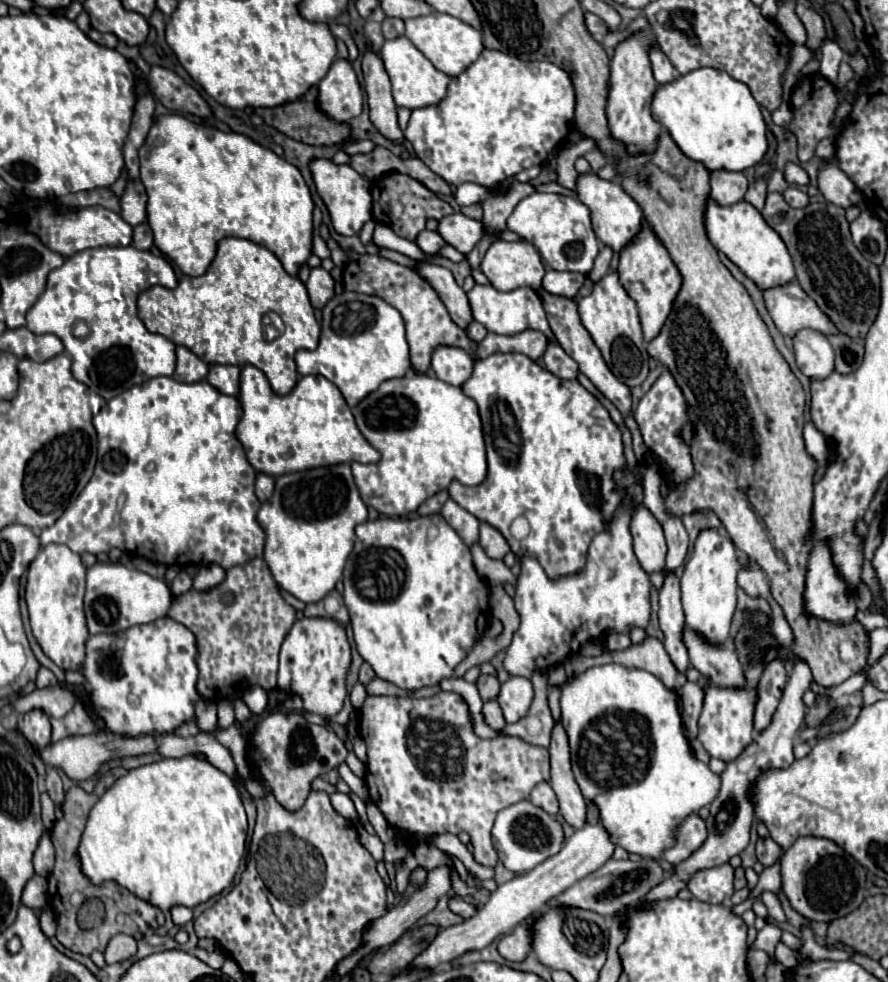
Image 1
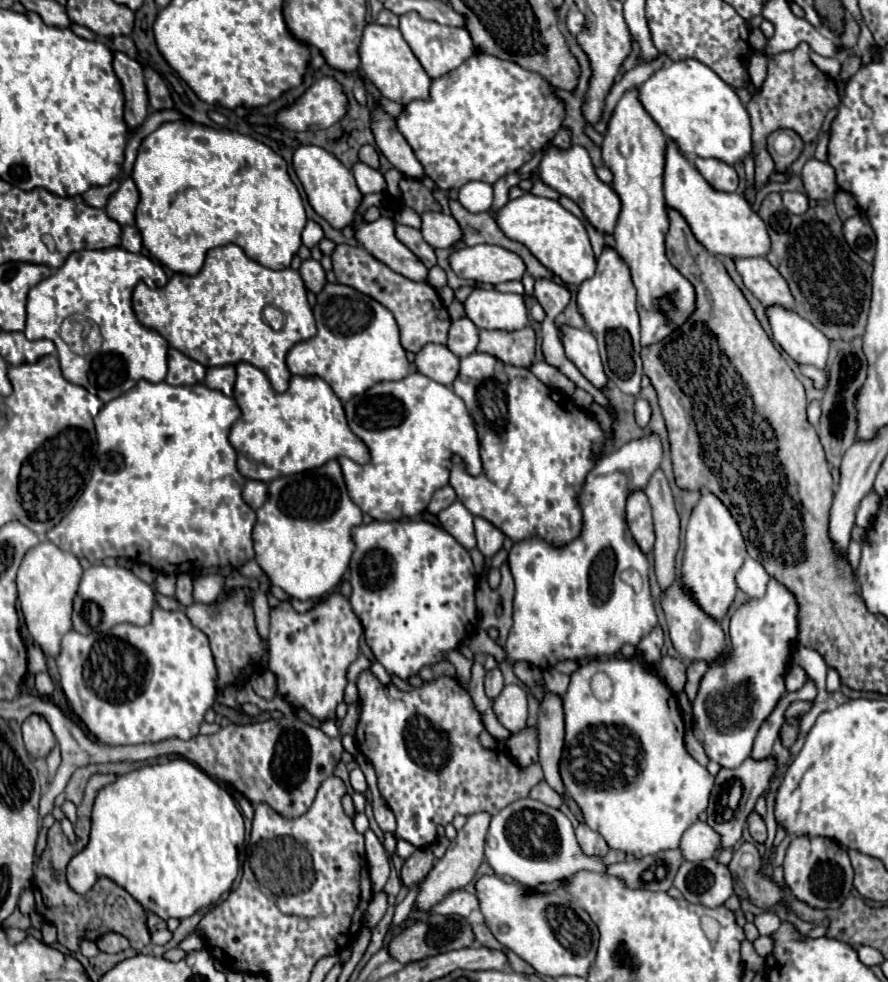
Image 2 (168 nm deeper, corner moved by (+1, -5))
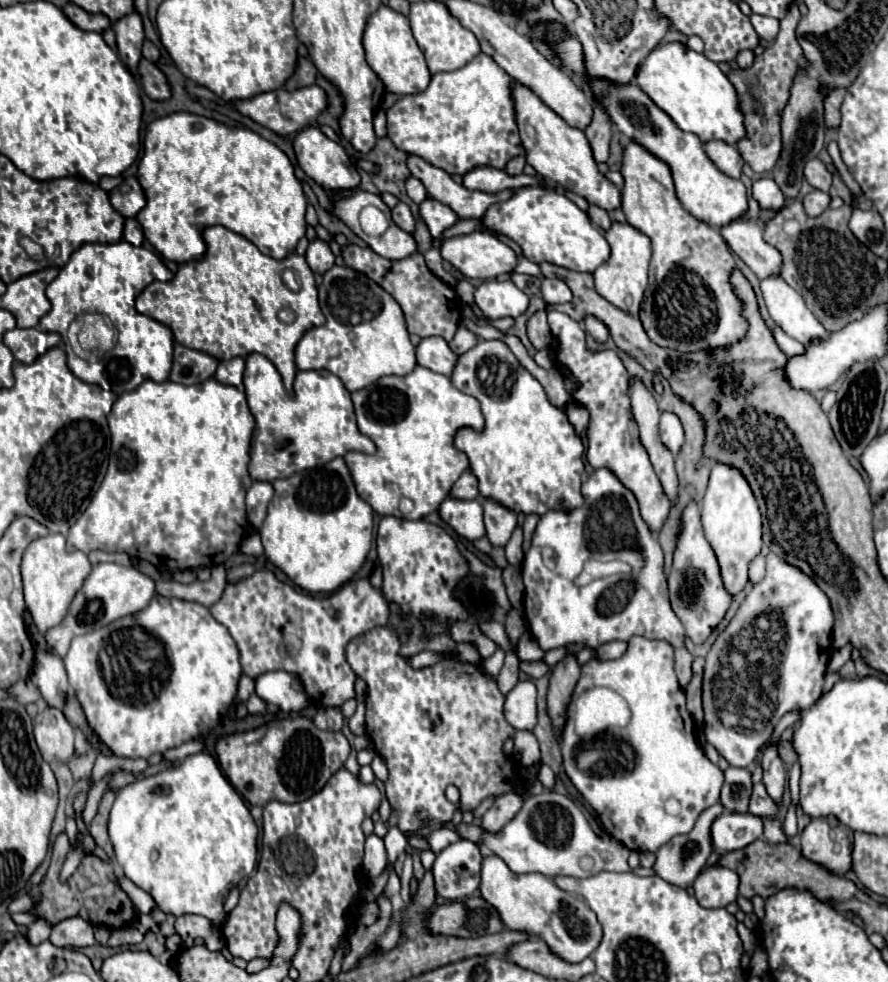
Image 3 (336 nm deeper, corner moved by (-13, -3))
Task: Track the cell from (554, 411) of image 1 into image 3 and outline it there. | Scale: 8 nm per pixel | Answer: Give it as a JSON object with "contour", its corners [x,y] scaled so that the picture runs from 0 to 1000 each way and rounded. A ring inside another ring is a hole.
{"contour":[[[541,345],[529,359],[516,364],[514,374],[507,382],[509,392],[525,402],[532,402],[543,412],[545,437],[536,439],[529,435],[520,435],[511,443],[511,453],[523,459],[529,467],[529,478],[541,490],[541,504],[552,506],[581,522],[615,522],[624,516],[655,516],[658,506],[653,502],[655,482],[658,482],[658,455],[653,445],[646,441],[644,433],[628,414],[624,414],[610,392],[583,370],[579,359],[568,347]]]}

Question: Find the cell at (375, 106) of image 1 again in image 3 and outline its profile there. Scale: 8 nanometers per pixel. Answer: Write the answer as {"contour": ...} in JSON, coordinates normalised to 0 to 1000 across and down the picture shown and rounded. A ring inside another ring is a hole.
{"contour":[[[468,158],[459,160],[459,170],[462,170],[464,178],[471,180],[477,186],[482,199],[489,201],[491,205],[505,209],[516,219],[516,223],[536,223],[536,225],[541,225],[545,215],[554,207],[568,205],[579,197],[574,192],[563,195],[559,199],[550,199],[550,197],[543,197],[543,195],[529,195],[523,188],[509,184],[509,180],[502,174],[480,166],[477,162],[473,162]]]}

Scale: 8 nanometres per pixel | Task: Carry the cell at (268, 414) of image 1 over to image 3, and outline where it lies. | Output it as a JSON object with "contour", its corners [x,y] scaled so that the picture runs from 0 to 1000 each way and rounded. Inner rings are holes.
{"contour":[[[293,359],[277,364],[275,394],[282,421],[288,427],[282,453],[282,486],[288,490],[309,490],[336,480],[351,478],[385,465],[392,459],[421,461],[421,451],[401,435],[394,400],[372,378],[336,378],[331,402],[327,402],[311,374]]]}

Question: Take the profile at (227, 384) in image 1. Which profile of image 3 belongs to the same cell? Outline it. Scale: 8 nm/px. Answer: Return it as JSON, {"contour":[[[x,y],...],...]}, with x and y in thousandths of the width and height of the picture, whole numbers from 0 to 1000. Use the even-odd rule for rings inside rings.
{"contour":[[[264,364],[264,366],[245,370],[241,386],[245,386],[252,392],[264,392],[268,396],[275,396],[273,394],[273,382],[275,382],[275,366]]]}

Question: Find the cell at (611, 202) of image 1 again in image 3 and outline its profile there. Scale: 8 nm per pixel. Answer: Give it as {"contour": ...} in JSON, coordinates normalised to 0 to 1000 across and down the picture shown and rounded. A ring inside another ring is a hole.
{"contour":[[[579,82],[579,117],[583,123],[583,133],[588,140],[588,152],[592,152],[592,164],[604,172],[606,178],[633,188],[640,195],[646,195],[660,201],[662,207],[687,215],[698,209],[698,195],[673,174],[673,168],[667,160],[667,152],[660,144],[660,137],[653,131],[642,129],[631,117],[626,117],[610,101],[592,87]]]}

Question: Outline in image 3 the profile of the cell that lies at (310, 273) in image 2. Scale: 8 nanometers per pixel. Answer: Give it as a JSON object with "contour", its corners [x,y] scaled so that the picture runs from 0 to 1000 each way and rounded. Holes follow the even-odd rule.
{"contour":[[[354,243],[345,254],[345,266],[354,278],[365,278],[376,270],[376,258],[372,256],[367,245]]]}

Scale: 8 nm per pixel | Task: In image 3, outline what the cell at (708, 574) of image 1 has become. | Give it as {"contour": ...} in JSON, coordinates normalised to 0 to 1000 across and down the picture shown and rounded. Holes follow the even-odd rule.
{"contour":[[[804,471],[795,504],[791,508],[791,537],[802,555],[818,600],[827,606],[842,594],[842,573],[858,559],[858,522],[854,518],[849,500],[838,482],[820,471]]]}

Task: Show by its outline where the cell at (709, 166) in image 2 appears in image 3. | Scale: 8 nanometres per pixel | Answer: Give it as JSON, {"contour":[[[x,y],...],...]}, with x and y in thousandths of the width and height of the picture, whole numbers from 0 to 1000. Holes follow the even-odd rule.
{"contour":[[[795,144],[793,154],[800,160],[800,164],[820,180],[831,182],[836,176],[836,158],[827,148],[818,148],[815,144]]]}

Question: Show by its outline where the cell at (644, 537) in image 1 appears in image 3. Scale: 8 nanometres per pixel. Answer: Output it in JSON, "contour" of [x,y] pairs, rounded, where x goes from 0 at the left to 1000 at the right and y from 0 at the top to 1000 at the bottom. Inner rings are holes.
{"contour":[[[619,317],[616,321],[617,331],[622,341],[626,343],[626,374],[633,374],[642,380],[642,384],[649,386],[651,394],[646,396],[646,406],[653,414],[658,414],[664,421],[664,429],[660,435],[662,455],[660,455],[660,469],[669,478],[687,478],[700,494],[705,494],[714,506],[718,508],[721,522],[725,531],[730,533],[732,541],[741,541],[752,526],[755,520],[755,508],[750,502],[745,502],[745,494],[732,474],[730,461],[718,445],[718,433],[714,433],[714,425],[709,421],[709,382],[689,355],[678,357],[664,357],[660,353],[660,337],[655,335],[655,329],[646,327],[637,319]]]}

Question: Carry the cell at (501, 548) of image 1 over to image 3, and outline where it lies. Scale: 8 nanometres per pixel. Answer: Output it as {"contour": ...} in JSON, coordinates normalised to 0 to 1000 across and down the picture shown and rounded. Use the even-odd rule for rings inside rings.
{"contour":[[[545,508],[545,535],[547,545],[554,555],[570,555],[579,537],[581,537],[581,522],[556,508]]]}

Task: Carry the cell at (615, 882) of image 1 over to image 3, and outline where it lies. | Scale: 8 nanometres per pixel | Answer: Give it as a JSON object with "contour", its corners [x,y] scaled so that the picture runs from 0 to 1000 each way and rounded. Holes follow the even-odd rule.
{"contour":[[[809,816],[806,820],[802,820],[800,824],[795,824],[795,826],[786,832],[786,836],[784,836],[784,840],[779,842],[777,848],[773,848],[773,850],[761,850],[761,852],[759,852],[757,856],[752,856],[745,865],[741,865],[741,875],[739,875],[736,887],[739,887],[748,897],[752,897],[752,899],[757,899],[757,901],[764,901],[764,903],[768,903],[768,905],[779,903],[782,893],[784,893],[784,891],[788,889],[788,885],[795,881],[797,873],[806,867],[804,860],[802,860],[802,856],[800,856],[800,840],[802,840],[804,834],[806,834],[809,830],[813,830],[813,828],[815,828],[815,824],[813,824],[813,818]]]}

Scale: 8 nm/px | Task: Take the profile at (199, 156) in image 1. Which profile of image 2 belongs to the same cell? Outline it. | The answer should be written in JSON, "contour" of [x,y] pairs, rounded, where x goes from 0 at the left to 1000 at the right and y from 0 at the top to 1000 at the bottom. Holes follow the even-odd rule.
{"contour":[[[214,123],[185,125],[171,133],[155,150],[155,162],[149,182],[158,195],[153,213],[153,231],[169,260],[196,278],[221,280],[234,254],[268,247],[279,262],[304,274],[324,274],[340,245],[338,237],[345,229],[340,201],[324,178],[322,164],[302,148],[270,137],[266,133],[241,133],[236,128]]]}

